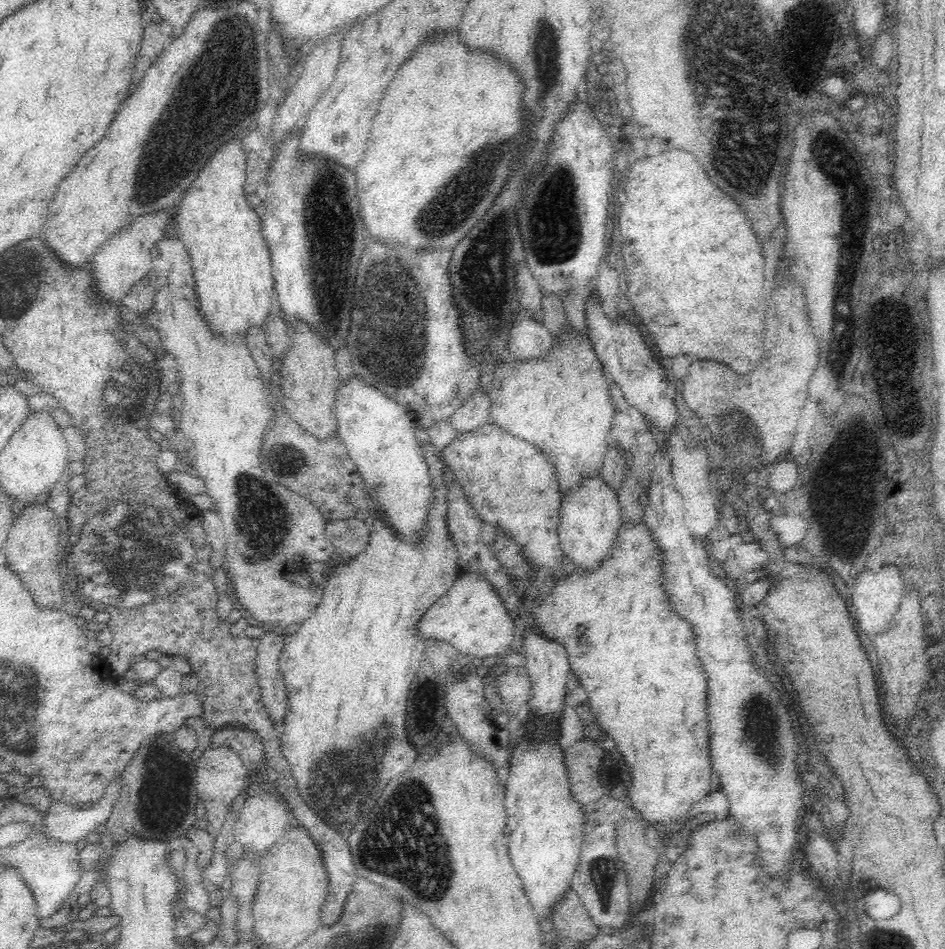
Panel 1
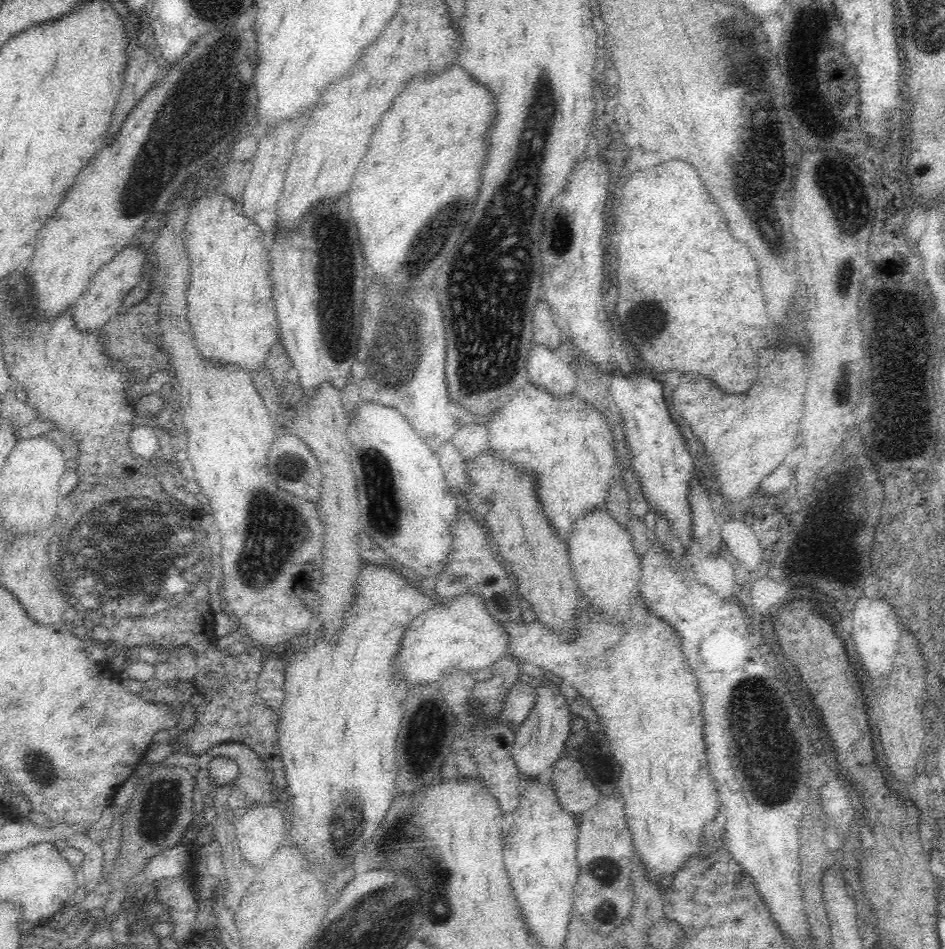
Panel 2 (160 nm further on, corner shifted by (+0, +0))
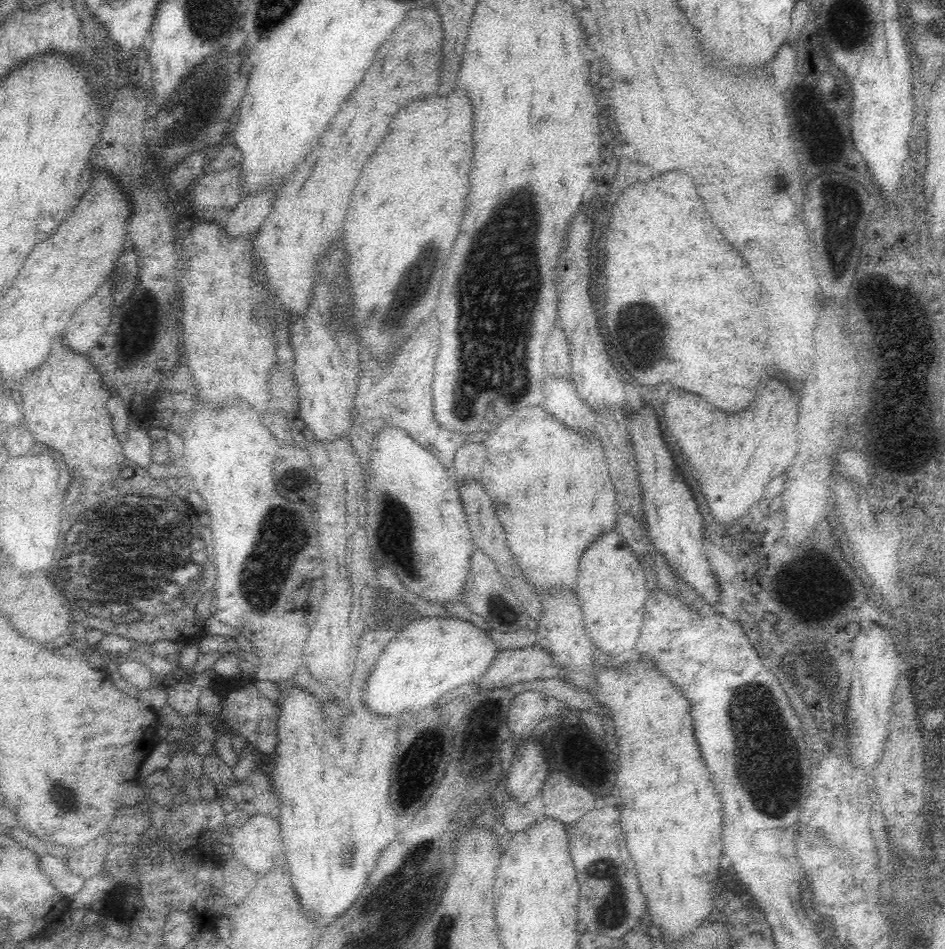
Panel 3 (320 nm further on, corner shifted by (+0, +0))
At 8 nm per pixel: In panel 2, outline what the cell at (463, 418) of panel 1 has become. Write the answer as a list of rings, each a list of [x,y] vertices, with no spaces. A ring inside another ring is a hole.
[[[470,425],[463,426],[453,436],[451,443],[456,447],[458,454],[467,463],[470,459],[481,455],[488,450],[487,425]]]

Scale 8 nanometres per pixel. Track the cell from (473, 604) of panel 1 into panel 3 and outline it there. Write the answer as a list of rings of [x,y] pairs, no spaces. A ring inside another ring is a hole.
[[[439,613],[435,618],[416,620],[400,629],[370,666],[362,700],[366,709],[376,716],[394,716],[402,712],[420,712],[430,704],[444,701],[448,696],[460,692],[464,684],[476,682],[492,664],[497,654],[496,644],[484,630],[466,620],[459,620],[448,614]]]

